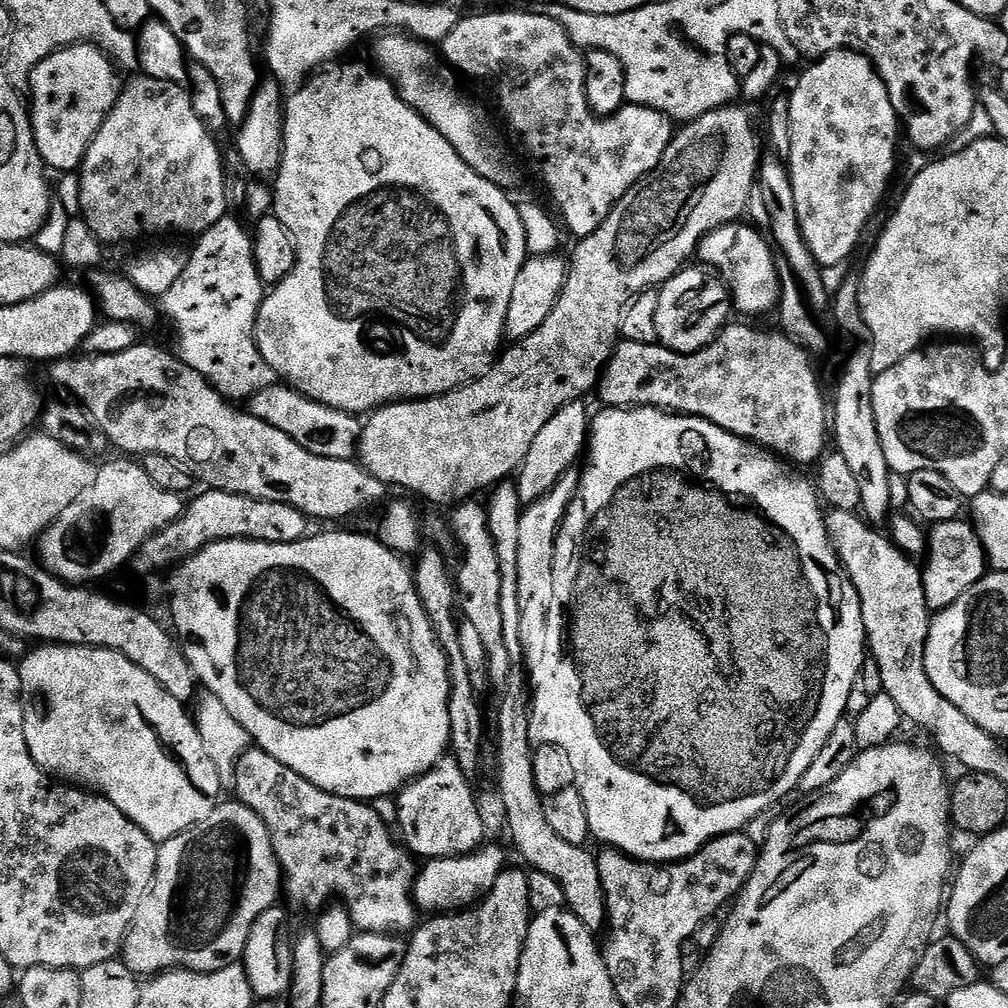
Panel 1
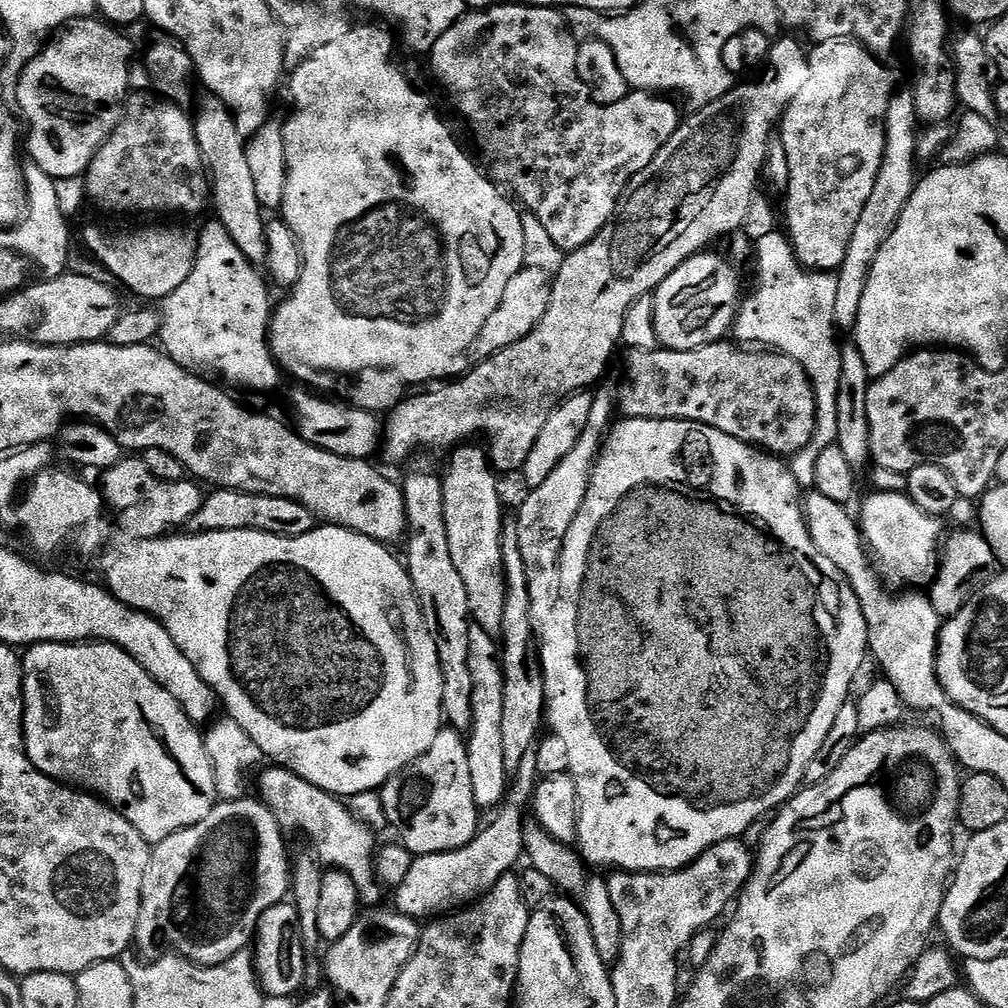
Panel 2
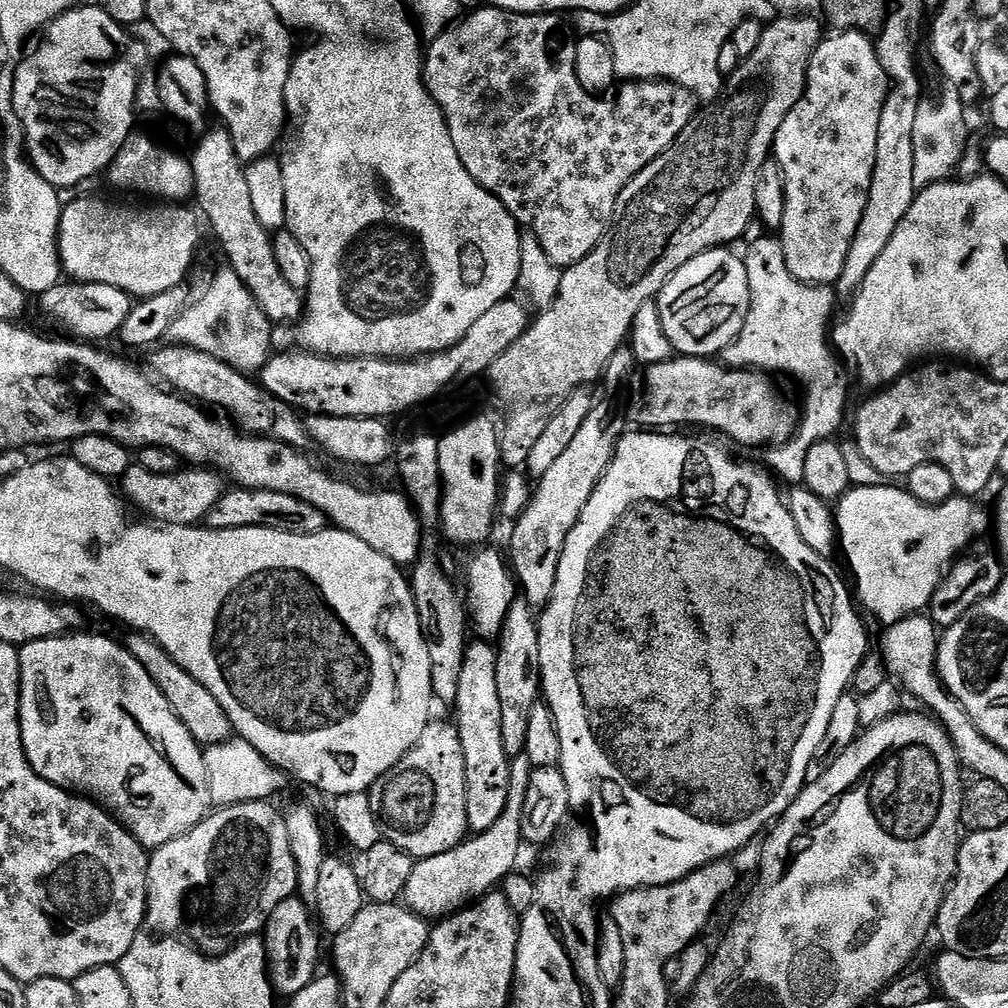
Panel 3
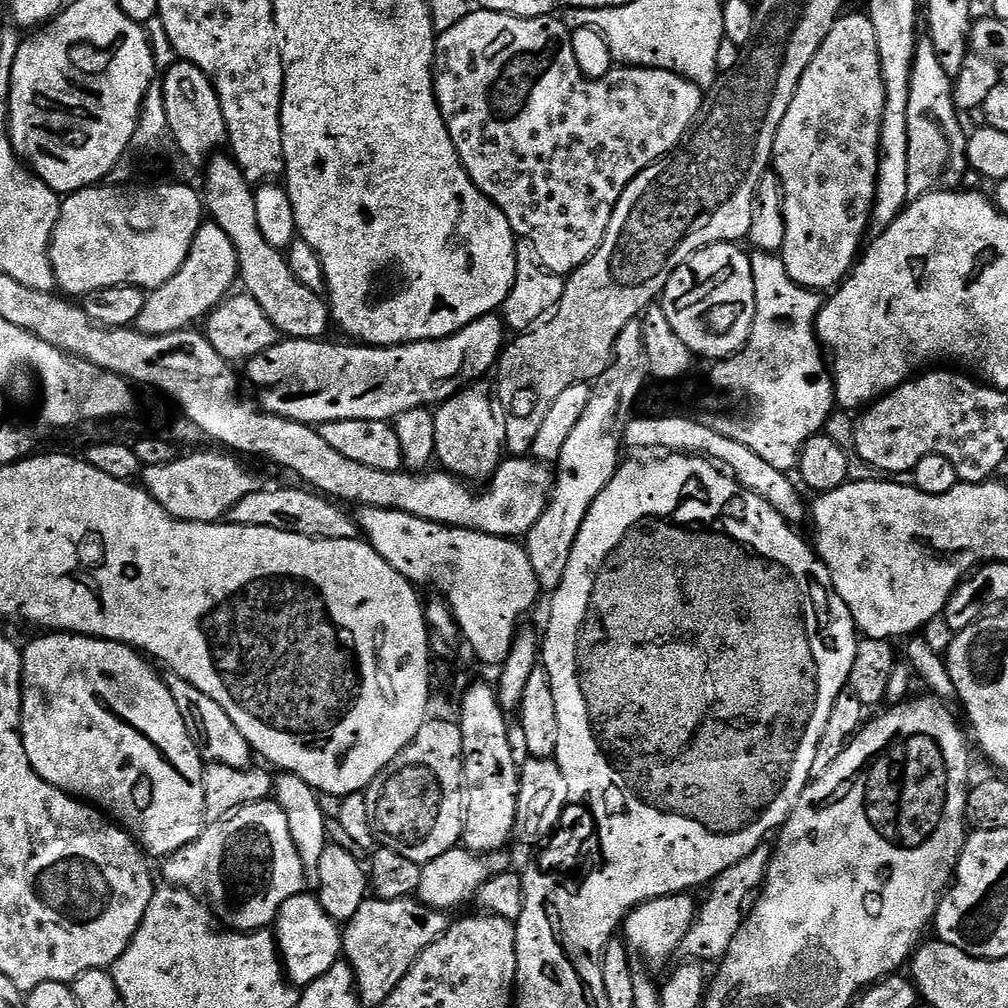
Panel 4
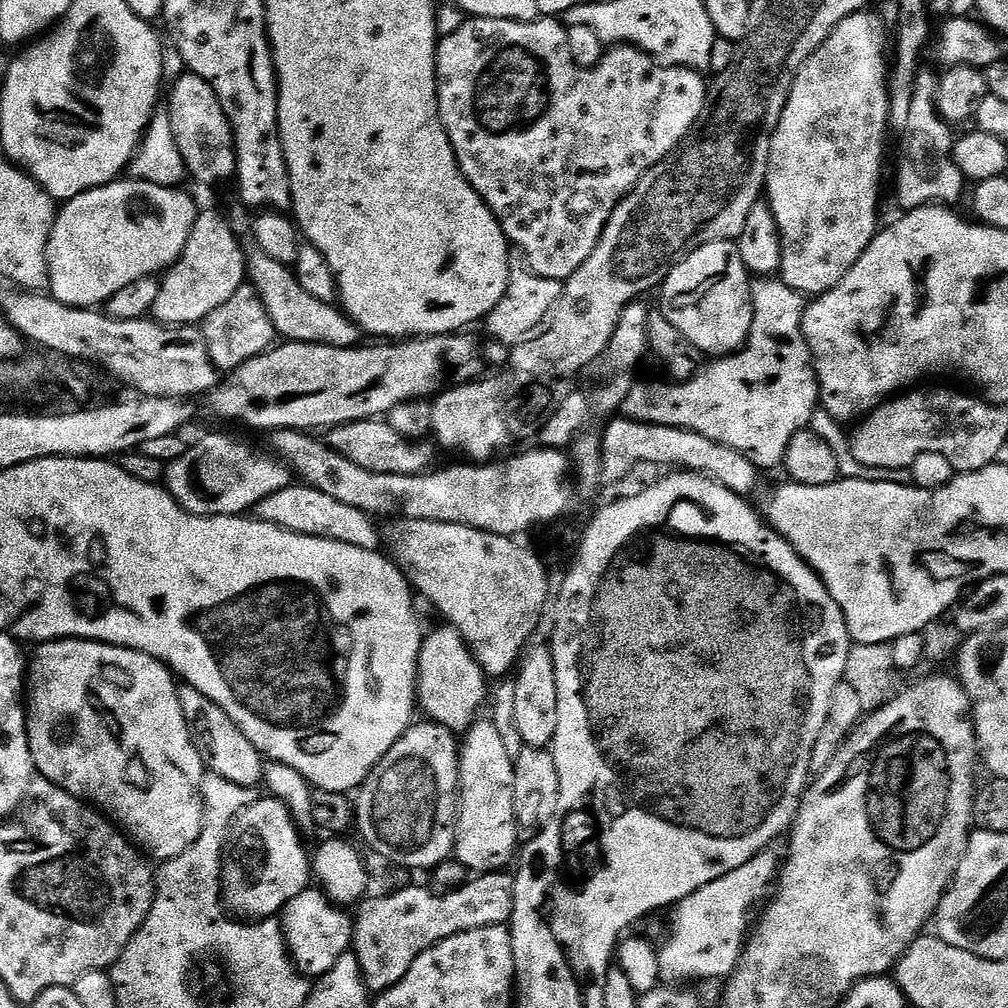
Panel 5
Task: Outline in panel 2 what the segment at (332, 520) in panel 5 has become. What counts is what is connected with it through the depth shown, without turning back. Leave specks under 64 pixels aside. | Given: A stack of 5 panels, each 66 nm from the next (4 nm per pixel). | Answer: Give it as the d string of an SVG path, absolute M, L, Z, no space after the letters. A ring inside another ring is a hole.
M229 488L212 490L204 497L204 504L190 522L193 533L229 532L231 528L249 528L255 532L268 532L272 536L294 538L312 531L318 521L306 506L290 498L270 498L253 492L235 492Z

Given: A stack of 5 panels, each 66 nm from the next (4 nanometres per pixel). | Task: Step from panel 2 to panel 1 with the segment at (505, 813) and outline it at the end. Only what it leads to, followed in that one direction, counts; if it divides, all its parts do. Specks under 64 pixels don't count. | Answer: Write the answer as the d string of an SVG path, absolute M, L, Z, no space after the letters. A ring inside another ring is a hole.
M483 845L465 856L428 860L417 873L413 900L419 909L438 914L463 911L481 902L491 892L497 876L506 866L503 850L498 846Z

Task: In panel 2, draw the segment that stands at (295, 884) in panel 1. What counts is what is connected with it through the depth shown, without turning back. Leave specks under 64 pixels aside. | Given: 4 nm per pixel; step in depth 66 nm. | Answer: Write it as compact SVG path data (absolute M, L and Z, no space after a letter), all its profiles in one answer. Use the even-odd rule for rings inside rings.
M268 766L261 774L258 799L274 814L278 826L285 834L305 832L316 847L315 855L329 869L345 872L352 879L360 892L361 905L379 902L382 885L376 879L375 870L378 841L372 837L371 830L344 805L347 803L343 799L322 791L288 768L279 766Z

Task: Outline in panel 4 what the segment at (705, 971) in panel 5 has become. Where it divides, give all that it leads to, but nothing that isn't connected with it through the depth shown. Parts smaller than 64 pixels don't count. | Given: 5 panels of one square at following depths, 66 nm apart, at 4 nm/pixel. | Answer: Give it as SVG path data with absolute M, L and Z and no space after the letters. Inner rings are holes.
M769 843L759 844L742 862L735 863L729 870L718 876L711 887L708 898L699 905L696 920L681 944L681 953L691 959L702 962L713 962L723 959L735 934L743 924L747 898L763 885L768 866L772 860L773 847ZM746 902L746 904L745 904ZM745 904L745 908L744 908Z

